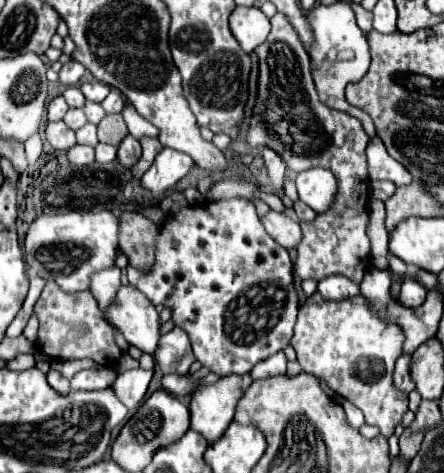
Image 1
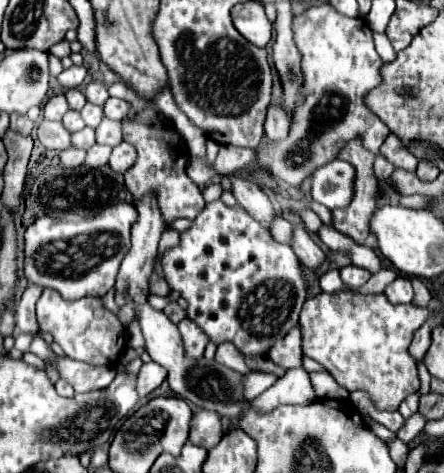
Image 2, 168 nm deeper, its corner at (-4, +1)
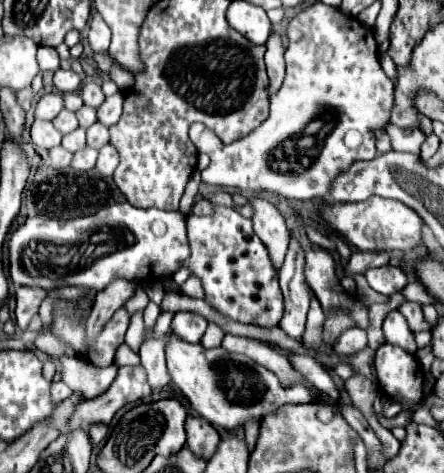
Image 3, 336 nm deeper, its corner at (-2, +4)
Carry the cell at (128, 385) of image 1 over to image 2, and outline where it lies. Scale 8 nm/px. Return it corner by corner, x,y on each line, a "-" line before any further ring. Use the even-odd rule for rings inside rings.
156,362
142,364
142,368
138,372
138,386
136,386
140,398
144,398
150,392
154,392
164,380
166,380
166,368
162,368

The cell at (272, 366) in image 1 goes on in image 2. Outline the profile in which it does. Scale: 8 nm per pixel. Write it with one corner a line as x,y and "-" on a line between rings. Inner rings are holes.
298,324
282,340
278,340
278,344
274,344
274,348
270,348
268,356
286,370
302,368
304,352
302,352
302,332
300,332

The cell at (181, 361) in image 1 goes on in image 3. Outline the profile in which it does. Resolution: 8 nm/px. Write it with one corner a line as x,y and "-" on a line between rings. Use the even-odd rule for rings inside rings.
176,313
172,321
172,331
188,343
200,343
202,335
206,333
206,327
206,319
196,313

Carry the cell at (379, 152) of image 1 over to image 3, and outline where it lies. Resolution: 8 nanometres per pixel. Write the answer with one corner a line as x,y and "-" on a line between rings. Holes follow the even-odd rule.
392,123
386,125
386,133
390,135
392,149
400,151
400,153
418,155
420,153
420,145
426,139
426,135
420,129
400,129
400,127
392,125

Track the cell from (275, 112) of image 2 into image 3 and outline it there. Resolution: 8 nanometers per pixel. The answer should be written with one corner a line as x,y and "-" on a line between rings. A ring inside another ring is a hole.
270,35
268,43
266,43
266,69
268,69
268,79
270,79
270,87
268,87
268,97
276,95
276,91
282,85
284,79
284,49
280,43
278,35

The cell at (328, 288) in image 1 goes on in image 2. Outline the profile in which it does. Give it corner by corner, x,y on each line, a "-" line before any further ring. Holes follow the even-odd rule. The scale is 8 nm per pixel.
354,264
346,266
346,268
340,268
340,276
342,276
342,282
350,288
360,288
362,284
368,282
368,278
372,276
370,272
366,272
364,268
358,268

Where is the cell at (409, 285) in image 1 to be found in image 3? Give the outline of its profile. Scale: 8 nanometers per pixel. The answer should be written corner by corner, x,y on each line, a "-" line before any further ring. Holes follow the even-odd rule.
394,265
368,269
368,273
364,273
364,277
374,291
378,291
386,297
402,291
408,285
408,279
406,279
404,271
400,267
394,267

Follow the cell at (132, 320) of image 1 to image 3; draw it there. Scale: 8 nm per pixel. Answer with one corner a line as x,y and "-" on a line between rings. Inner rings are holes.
168,333
164,353
172,383
186,395
192,409
196,409
206,421
222,429
234,429
254,417
262,419
286,403
316,401
310,397
304,385
284,389
272,371
256,365
252,359
240,353
228,353
222,347
206,349
200,343
192,345
188,341
182,341
174,333

